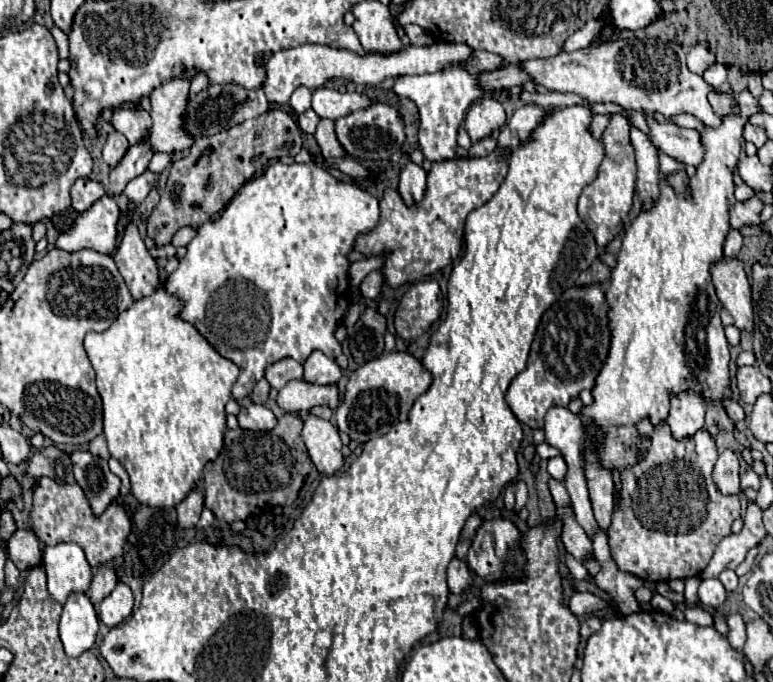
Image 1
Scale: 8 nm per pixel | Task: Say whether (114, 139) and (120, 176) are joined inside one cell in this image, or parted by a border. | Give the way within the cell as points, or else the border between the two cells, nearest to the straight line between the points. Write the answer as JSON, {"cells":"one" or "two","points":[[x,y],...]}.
{"cells":"two","points":[[112,169],[114,169],[120,163],[120,160],[124,158],[126,152],[128,151],[128,148],[131,145]]}

